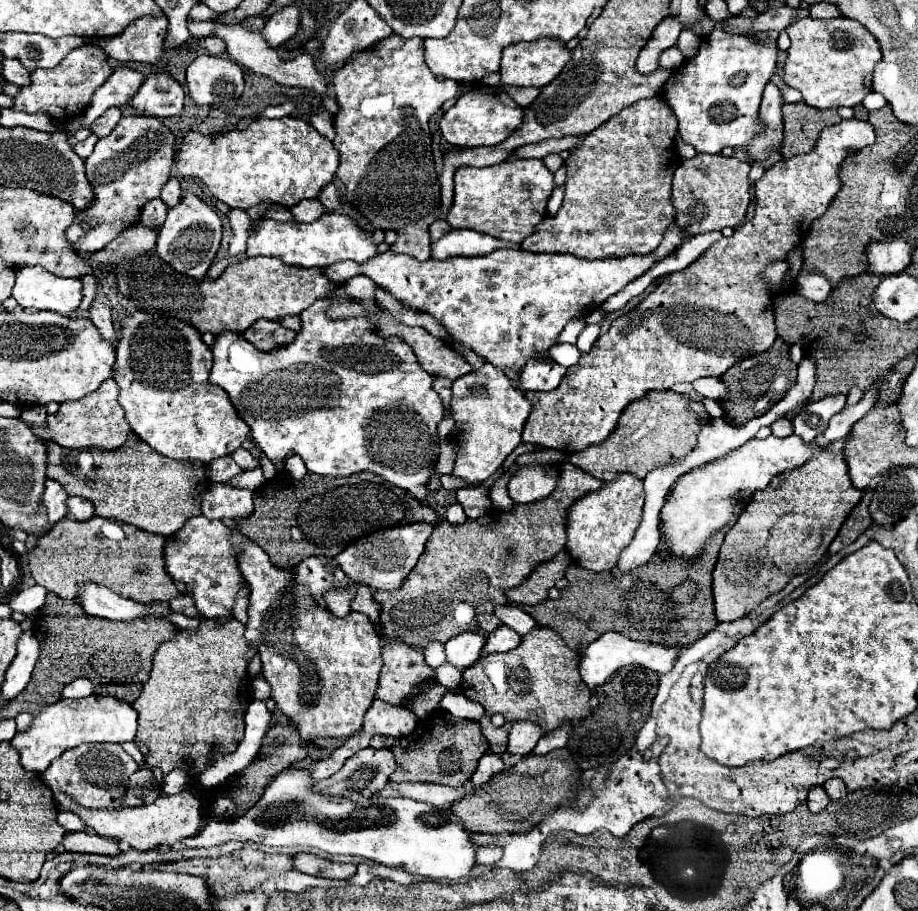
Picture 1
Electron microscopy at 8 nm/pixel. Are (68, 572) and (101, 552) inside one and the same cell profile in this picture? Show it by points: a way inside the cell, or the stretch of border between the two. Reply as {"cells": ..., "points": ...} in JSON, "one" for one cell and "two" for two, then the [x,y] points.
{"cells":"one","points":[[97,564]]}

